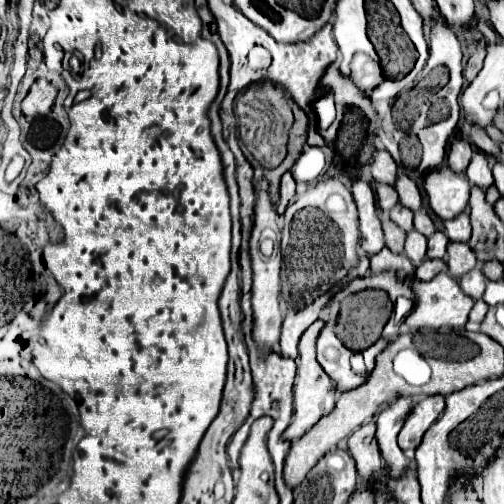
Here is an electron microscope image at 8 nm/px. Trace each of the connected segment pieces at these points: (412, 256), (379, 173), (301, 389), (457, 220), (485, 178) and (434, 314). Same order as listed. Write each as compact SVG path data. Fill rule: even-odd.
M417 230L407 232L405 254L409 256L409 260L413 264L421 264L425 260L425 252L427 252L427 238L421 232L417 232Z
M377 150L375 158L371 160L371 174L375 182L383 182L383 184L395 184L395 176L397 176L397 164L395 160L389 156L387 150Z
M317 320L315 324L311 324L303 332L301 342L299 342L299 366L297 366L297 378L295 378L293 422L285 430L285 440L297 440L297 438L301 438L321 416L325 416L325 412L333 410L333 404L337 400L337 390L331 384L331 378L325 374L325 370L317 364L317 358L315 358L315 340L317 340L317 334L319 334L321 326L323 326L321 320Z
M461 212L459 216L451 218L451 220L445 220L445 232L447 232L447 238L451 242L467 242L469 236L471 236L471 224L469 224L469 214L467 212Z
M475 150L473 156L471 156L471 162L469 162L469 168L465 170L465 176L469 178L469 182L473 186L479 186L479 188L491 186L493 176L491 176L491 166L489 166L487 156L481 154L479 150Z
M439 272L433 280L429 282L413 282L413 288L417 292L417 308L413 308L413 312L407 316L405 324L409 328L443 328L443 326L449 326L449 328L461 328L467 324L467 316L475 304L475 300L471 296L467 296L459 282L449 276L447 272Z

